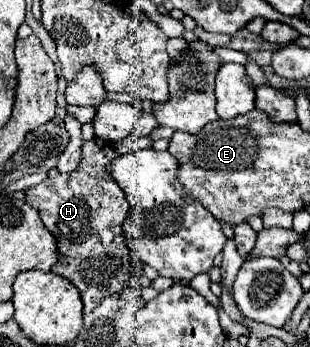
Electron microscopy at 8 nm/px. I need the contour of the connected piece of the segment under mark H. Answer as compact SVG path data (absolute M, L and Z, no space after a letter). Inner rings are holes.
M92 139L84 143L76 171L44 179L26 189L26 203L38 209L40 219L58 243L60 257L52 265L52 271L70 279L80 289L84 311L92 311L104 297L120 293L136 273L122 237L128 201L106 169L114 159L116 151L108 141Z

